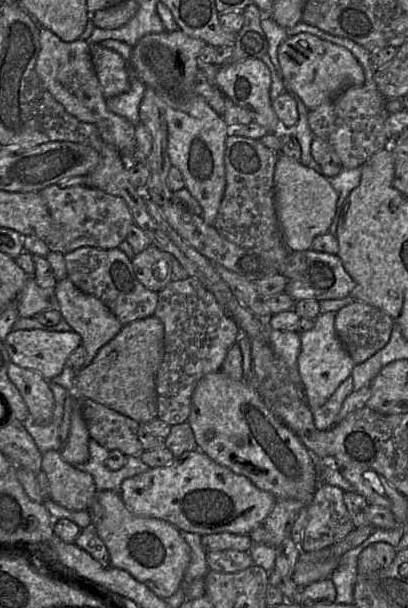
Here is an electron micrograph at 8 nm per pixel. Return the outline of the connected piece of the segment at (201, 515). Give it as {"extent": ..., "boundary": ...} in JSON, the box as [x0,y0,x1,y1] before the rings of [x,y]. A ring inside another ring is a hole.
{"extent":[119,450,277,536],"boundary":[[[200,450],[184,452],[165,466],[125,479],[119,494],[135,515],[159,518],[180,531],[201,536],[222,532],[249,534],[277,501],[272,493],[259,489],[247,477],[216,463]]]}

